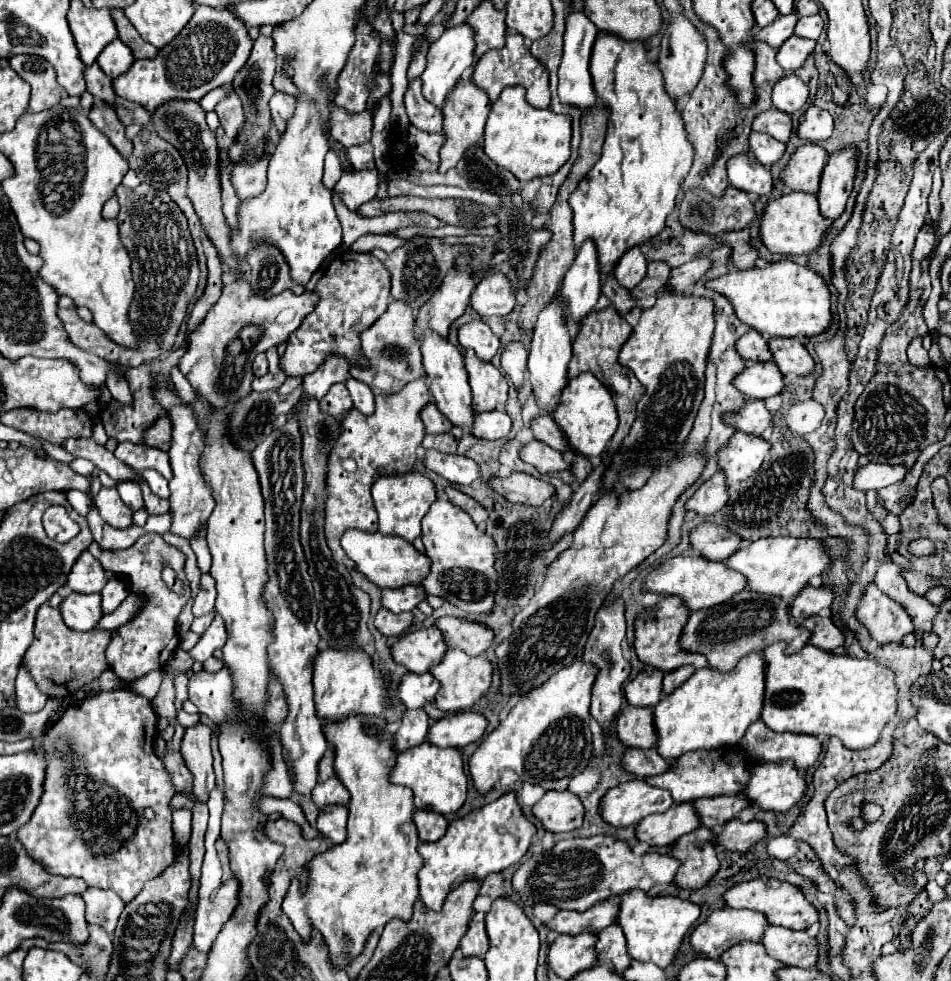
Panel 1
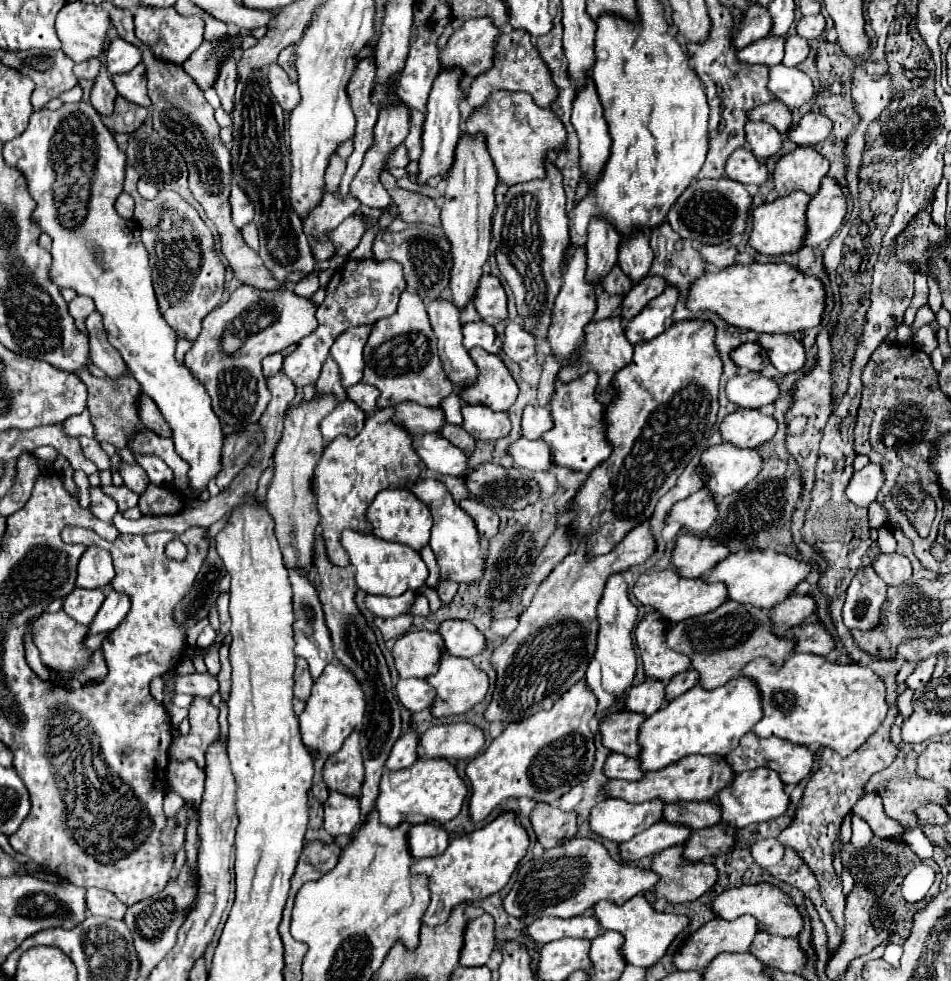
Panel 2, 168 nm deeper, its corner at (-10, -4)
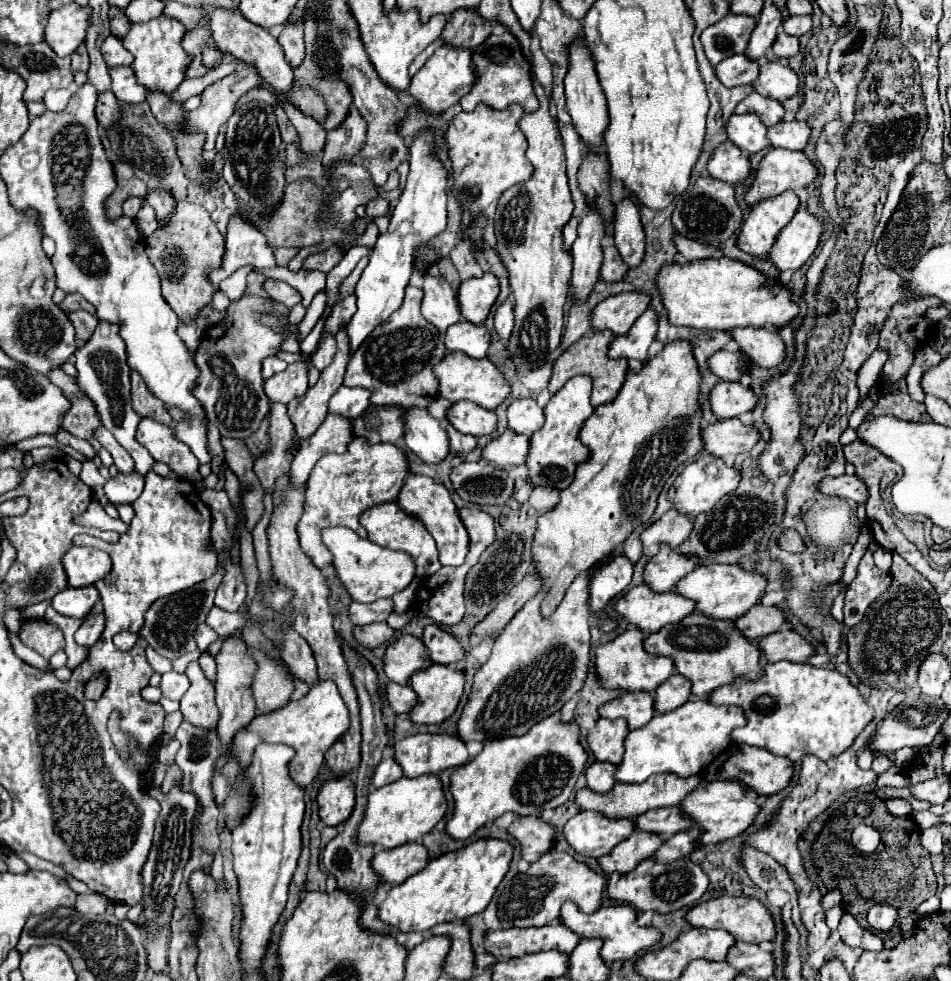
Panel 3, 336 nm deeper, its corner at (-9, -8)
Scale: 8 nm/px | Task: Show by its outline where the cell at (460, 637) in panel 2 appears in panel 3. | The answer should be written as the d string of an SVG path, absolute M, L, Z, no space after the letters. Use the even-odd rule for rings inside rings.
M435 624L425 626L421 642L427 648L431 662L435 664L451 664L465 658L465 652L459 646L459 642L449 632L445 632Z

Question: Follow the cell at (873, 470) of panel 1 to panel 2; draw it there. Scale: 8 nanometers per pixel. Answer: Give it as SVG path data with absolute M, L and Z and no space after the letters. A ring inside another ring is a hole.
M868 464L852 476L846 488L846 496L856 506L868 506L870 502L876 500L880 488L884 486L884 480L886 480L884 470L878 464Z

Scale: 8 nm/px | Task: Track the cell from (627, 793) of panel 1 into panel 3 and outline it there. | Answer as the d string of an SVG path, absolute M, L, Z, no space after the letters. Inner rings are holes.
M579 812L563 826L563 836L579 856L599 858L633 830L633 820L609 820L597 812Z

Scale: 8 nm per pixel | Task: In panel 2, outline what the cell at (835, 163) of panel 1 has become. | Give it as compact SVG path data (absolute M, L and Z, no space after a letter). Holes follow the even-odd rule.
M832 176L822 180L820 192L812 196L808 204L808 226L810 232L804 240L804 246L818 246L820 242L834 236L834 232L842 226L842 220L848 212L848 202L842 192L842 186Z

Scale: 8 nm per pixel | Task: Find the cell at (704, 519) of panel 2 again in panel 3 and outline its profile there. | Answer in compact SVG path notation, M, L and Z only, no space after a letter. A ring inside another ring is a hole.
M669 510L649 528L645 528L639 538L643 546L657 542L657 544L667 544L669 548L675 550L691 534L691 528L693 524L689 516L681 516L677 510Z

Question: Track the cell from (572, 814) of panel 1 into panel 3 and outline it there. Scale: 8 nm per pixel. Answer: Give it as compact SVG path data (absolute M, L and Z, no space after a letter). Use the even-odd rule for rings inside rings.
M537 816L515 818L507 830L521 844L521 856L529 864L537 862L545 852L549 852L555 836L555 830Z

